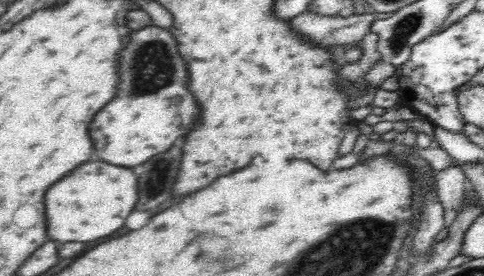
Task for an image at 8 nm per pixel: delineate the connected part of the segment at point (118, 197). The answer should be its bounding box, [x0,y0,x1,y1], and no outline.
[46,161,138,241]

